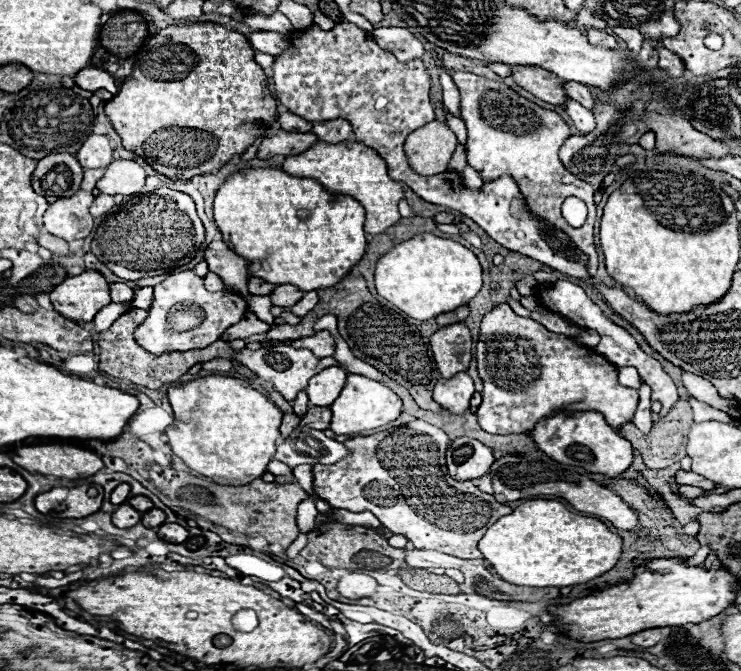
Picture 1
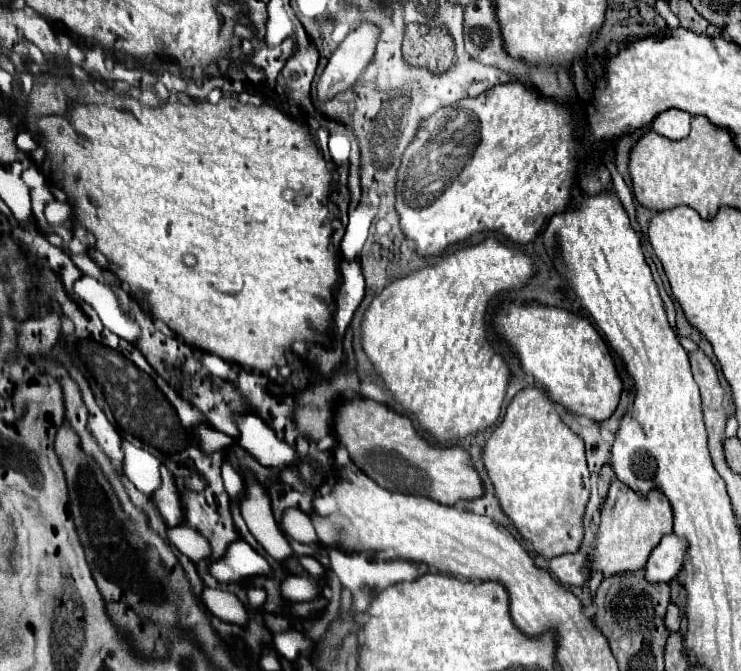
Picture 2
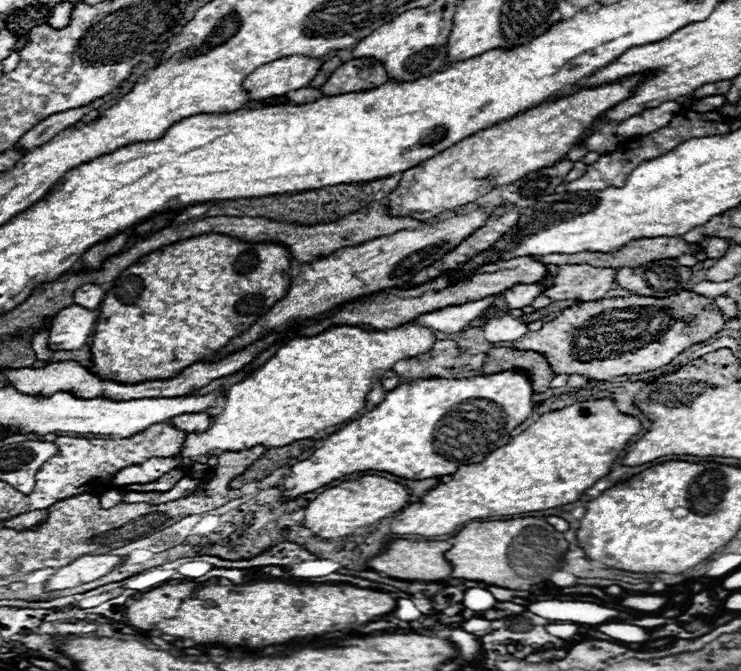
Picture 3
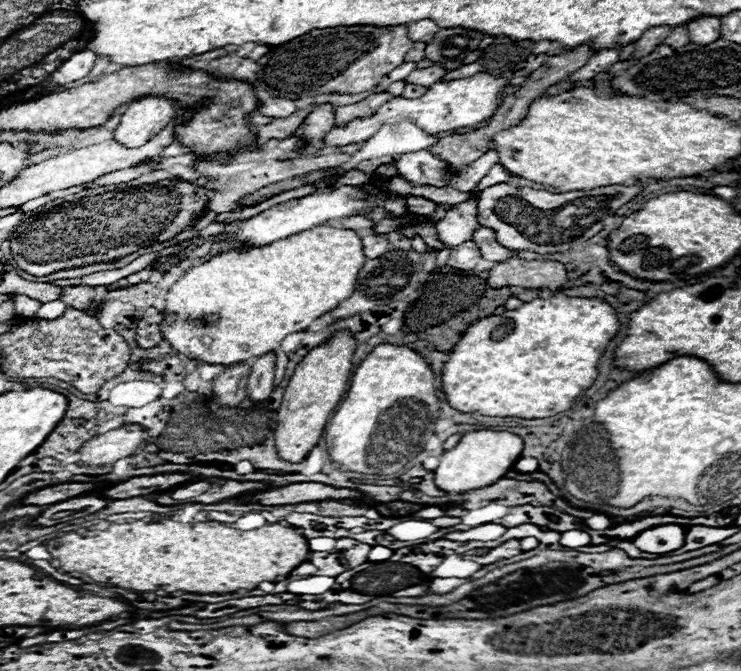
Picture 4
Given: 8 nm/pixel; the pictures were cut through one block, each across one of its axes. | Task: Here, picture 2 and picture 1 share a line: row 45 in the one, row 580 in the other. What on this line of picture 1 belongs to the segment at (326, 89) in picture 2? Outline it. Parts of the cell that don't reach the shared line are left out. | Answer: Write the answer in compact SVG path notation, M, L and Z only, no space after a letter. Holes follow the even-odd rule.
M350 572L338 582L338 592L350 600L358 598L370 598L378 588L378 582L372 576L360 574L360 572Z

